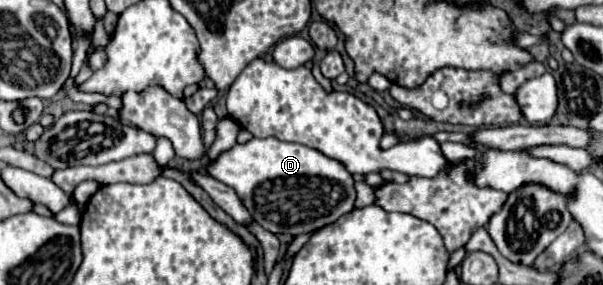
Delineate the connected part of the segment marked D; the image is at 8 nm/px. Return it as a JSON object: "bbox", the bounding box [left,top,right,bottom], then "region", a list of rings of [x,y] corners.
{"bbox":[207,137,357,237],"region":[[[275,137],[251,139],[249,143],[243,145],[237,143],[233,149],[221,153],[215,163],[209,163],[207,173],[219,179],[221,183],[229,185],[239,195],[241,203],[251,213],[251,217],[273,235],[287,233],[291,237],[297,237],[301,233],[311,233],[329,223],[335,223],[341,215],[353,211],[357,197],[353,175],[343,167],[343,163],[339,163],[337,159],[327,159],[327,155],[307,145],[285,143]]]}

